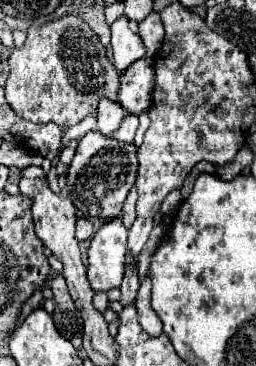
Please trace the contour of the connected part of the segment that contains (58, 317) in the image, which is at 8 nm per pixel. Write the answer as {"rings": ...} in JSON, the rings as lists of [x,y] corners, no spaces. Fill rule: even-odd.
{"rings":[[[56,274],[56,276],[52,276],[50,288],[54,292],[54,302],[56,302],[56,308],[52,312],[54,324],[56,324],[58,332],[66,340],[70,340],[76,350],[80,350],[82,348],[82,318],[80,318],[78,310],[74,308],[72,296],[66,288],[66,280],[60,274]]]}

